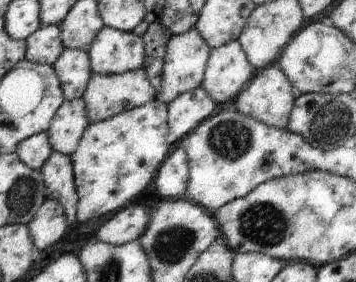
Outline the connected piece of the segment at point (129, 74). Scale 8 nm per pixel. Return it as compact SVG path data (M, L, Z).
M141 69L125 71L121 74L92 73L82 99L84 100L87 118L90 123L101 122L135 107L146 105L156 98L156 90L151 86L147 73Z

